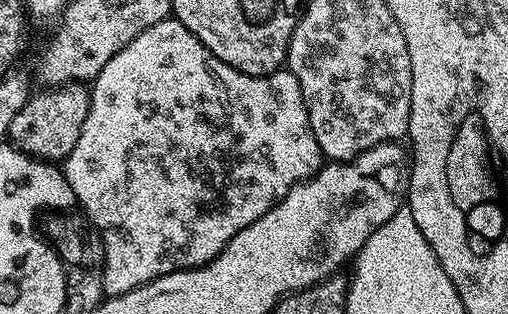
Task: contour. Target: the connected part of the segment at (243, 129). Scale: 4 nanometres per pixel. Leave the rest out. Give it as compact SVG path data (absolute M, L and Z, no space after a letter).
M169 16L164 18L158 24L154 24L150 28L146 28L138 36L134 36L134 40L130 40L130 44L126 44L126 48L122 48L122 52L118 52L114 56L110 56L110 60L102 68L102 72L98 72L98 76L90 86L91 102L89 104L89 114L86 116L85 124L82 125L82 132L79 133L78 142L75 144L73 151L68 154L62 162L62 169L66 180L70 184L70 188L74 192L79 209L84 209L84 214L89 223L98 231L100 239L104 241L104 292L105 295L125 294L134 288L138 288L142 284L146 284L150 280L158 280L158 276L166 276L175 270L189 270L192 266L204 266L210 260L214 260L214 256L218 256L218 252L222 252L222 248L226 248L226 244L234 237L238 236L238 232L242 228L246 228L250 224L254 224L254 220L258 220L258 216L262 216L266 212L270 212L270 208L274 208L274 204L278 204L287 196L295 186L300 182L305 182L307 178L317 174L320 167L325 165L326 159L324 153L318 148L318 140L314 140L314 132L310 128L310 116L308 109L304 103L304 94L300 91L298 80L293 76L292 71L287 68L275 70L272 74L263 74L262 76L250 76L238 72L230 64L226 64L222 60L218 60L218 56L214 56L214 52L210 52L210 48L206 48L206 44L202 44L202 40L198 40L198 36L194 36L194 32L190 32L190 28L183 26L181 22L177 22L175 17Z

